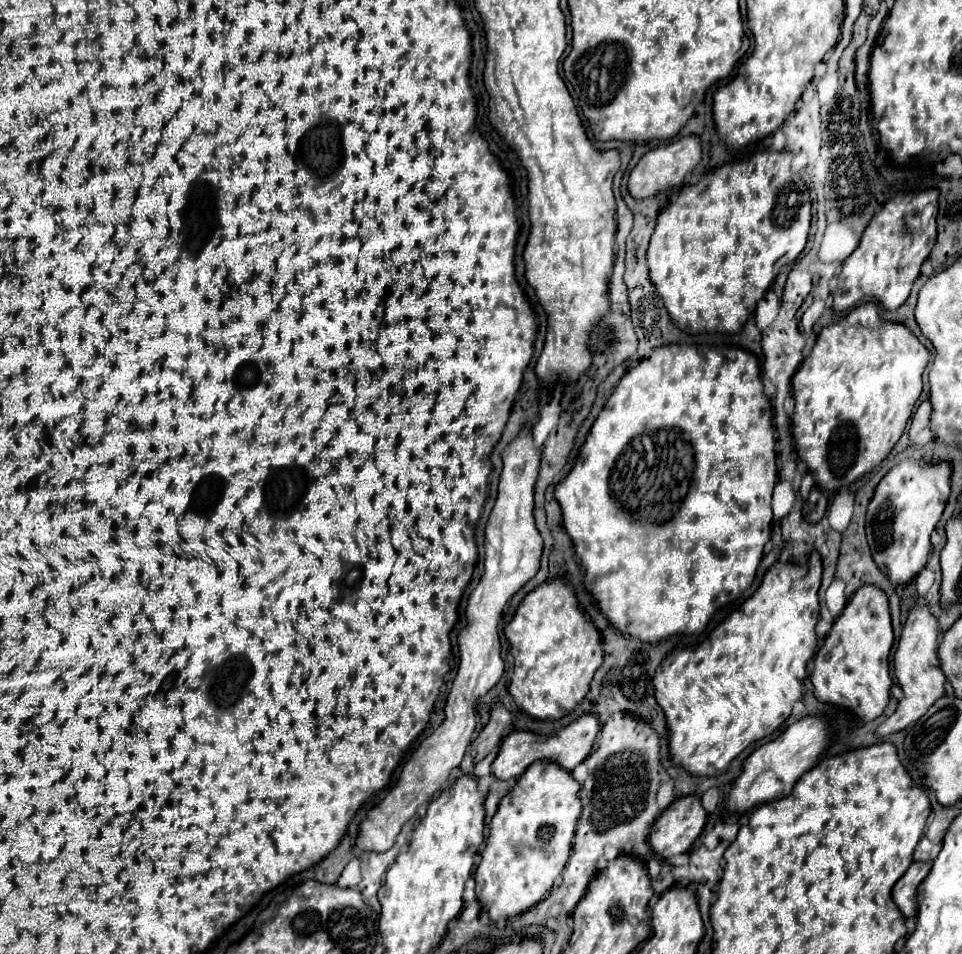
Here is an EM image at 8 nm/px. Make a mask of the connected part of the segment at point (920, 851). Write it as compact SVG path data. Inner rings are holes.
M922 837L914 849L914 861L930 861L930 851L932 851L932 841L928 837Z

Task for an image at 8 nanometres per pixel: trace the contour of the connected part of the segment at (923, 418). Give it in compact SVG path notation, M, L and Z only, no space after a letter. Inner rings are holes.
M924 403L914 413L912 427L910 427L910 445L924 447L932 439L934 437L932 437L932 431L930 431L930 403Z

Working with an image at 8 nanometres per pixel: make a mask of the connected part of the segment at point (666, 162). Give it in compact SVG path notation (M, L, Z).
M684 137L676 143L660 145L638 161L638 165L634 167L634 171L630 173L630 179L628 179L628 193L634 199L646 199L646 197L654 197L674 185L680 185L682 179L686 177L686 173L690 173L700 163L700 157L702 157L702 147L700 147L698 137Z

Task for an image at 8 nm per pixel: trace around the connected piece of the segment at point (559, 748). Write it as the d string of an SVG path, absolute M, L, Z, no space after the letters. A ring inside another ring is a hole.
M584 715L580 717L578 721L570 723L568 727L560 729L558 733L554 735L532 735L530 731L512 731L508 733L508 737L504 737L504 741L500 743L500 749L498 749L498 755L492 763L492 775L496 779L502 779L502 781L508 781L512 777L520 777L534 761L542 761L542 759L548 759L548 761L554 761L556 765L560 765L562 769L566 771L572 771L578 763L582 763L588 753L592 751L592 743L598 735L598 729L600 729L600 723L596 719L596 715Z

